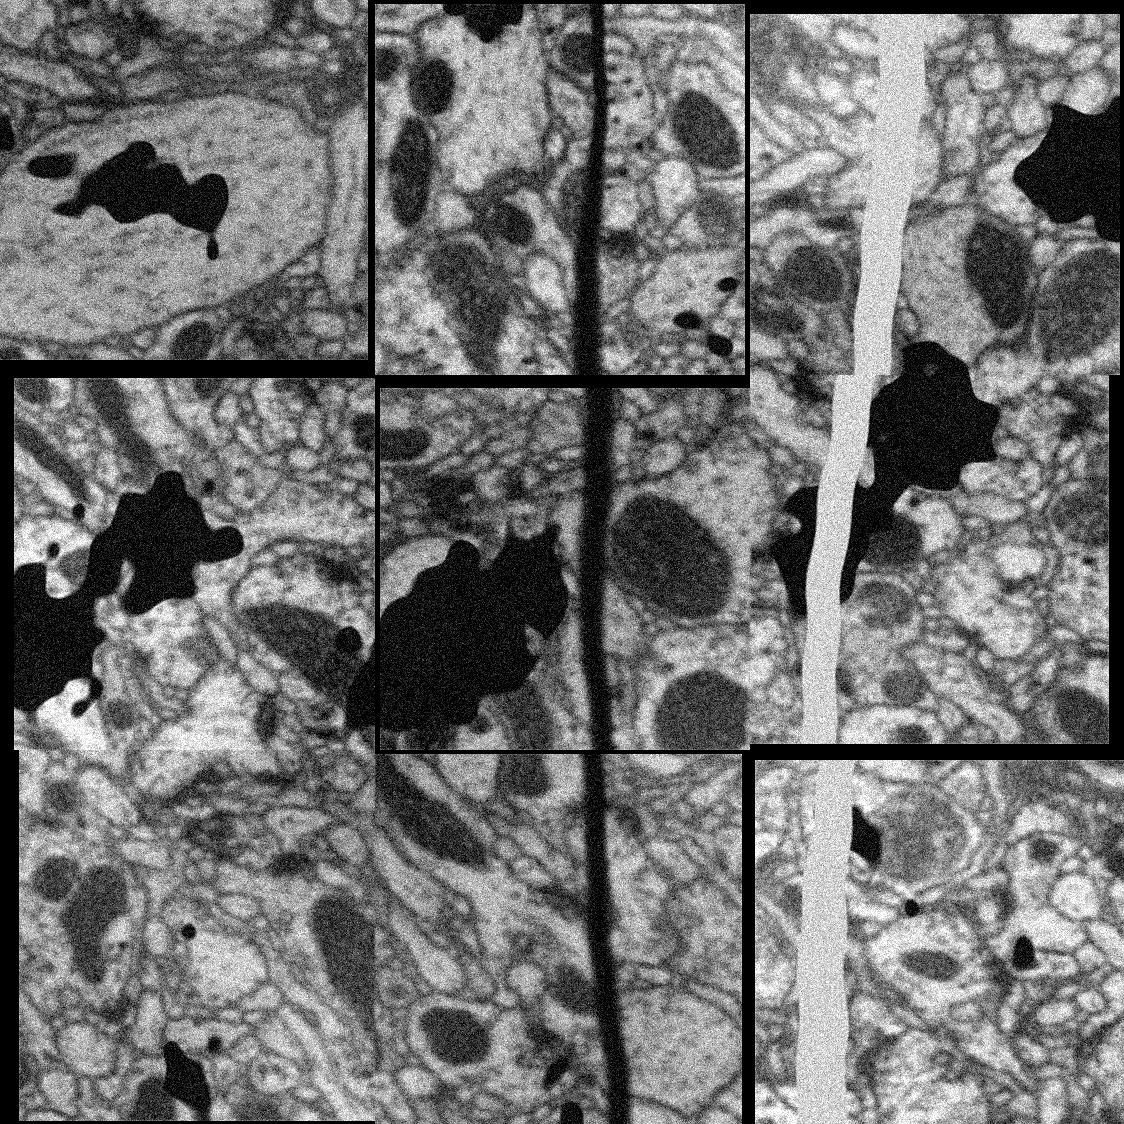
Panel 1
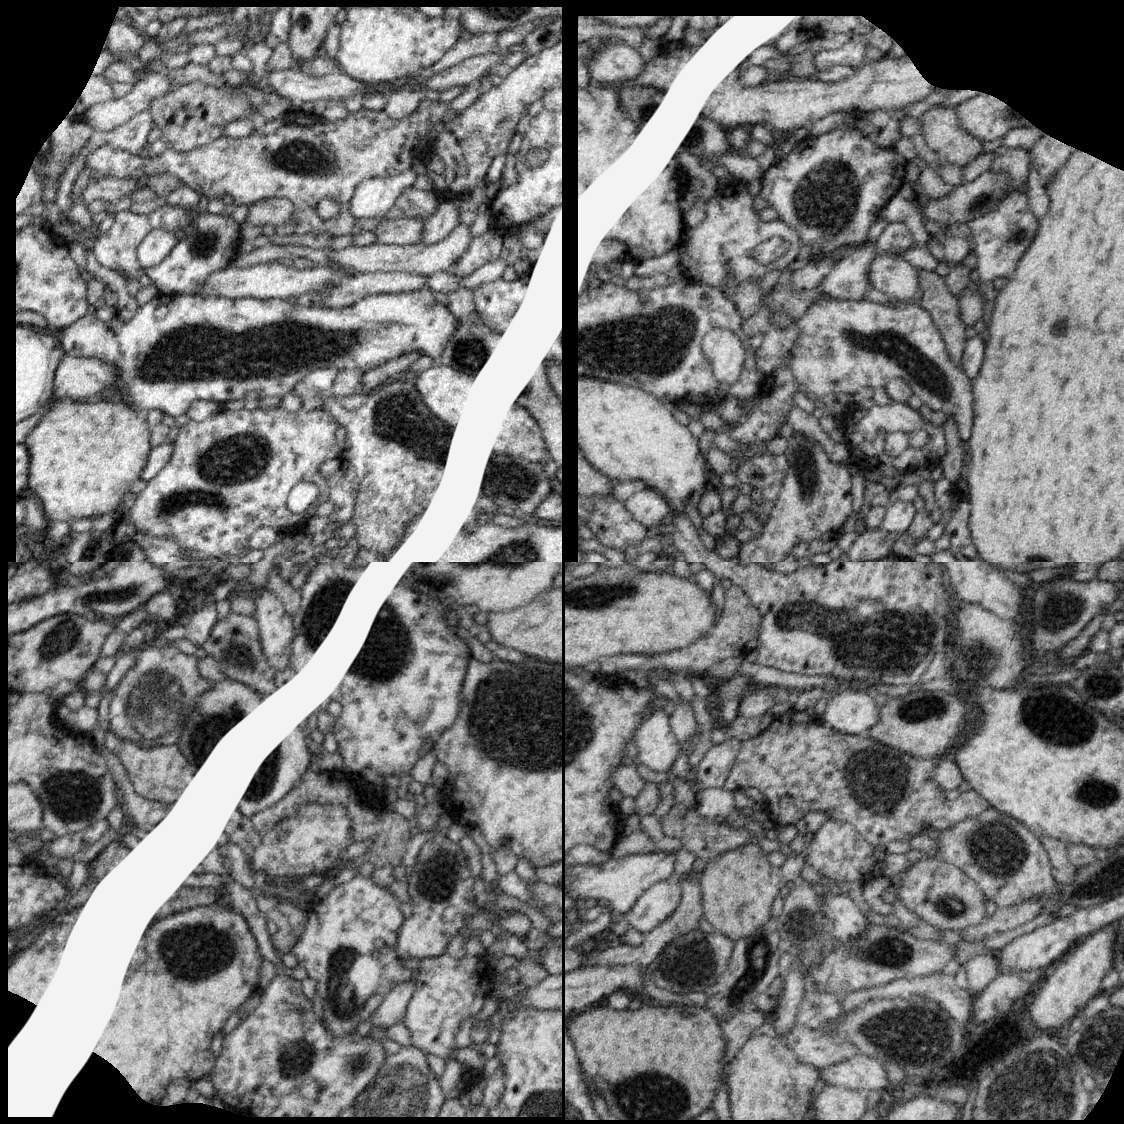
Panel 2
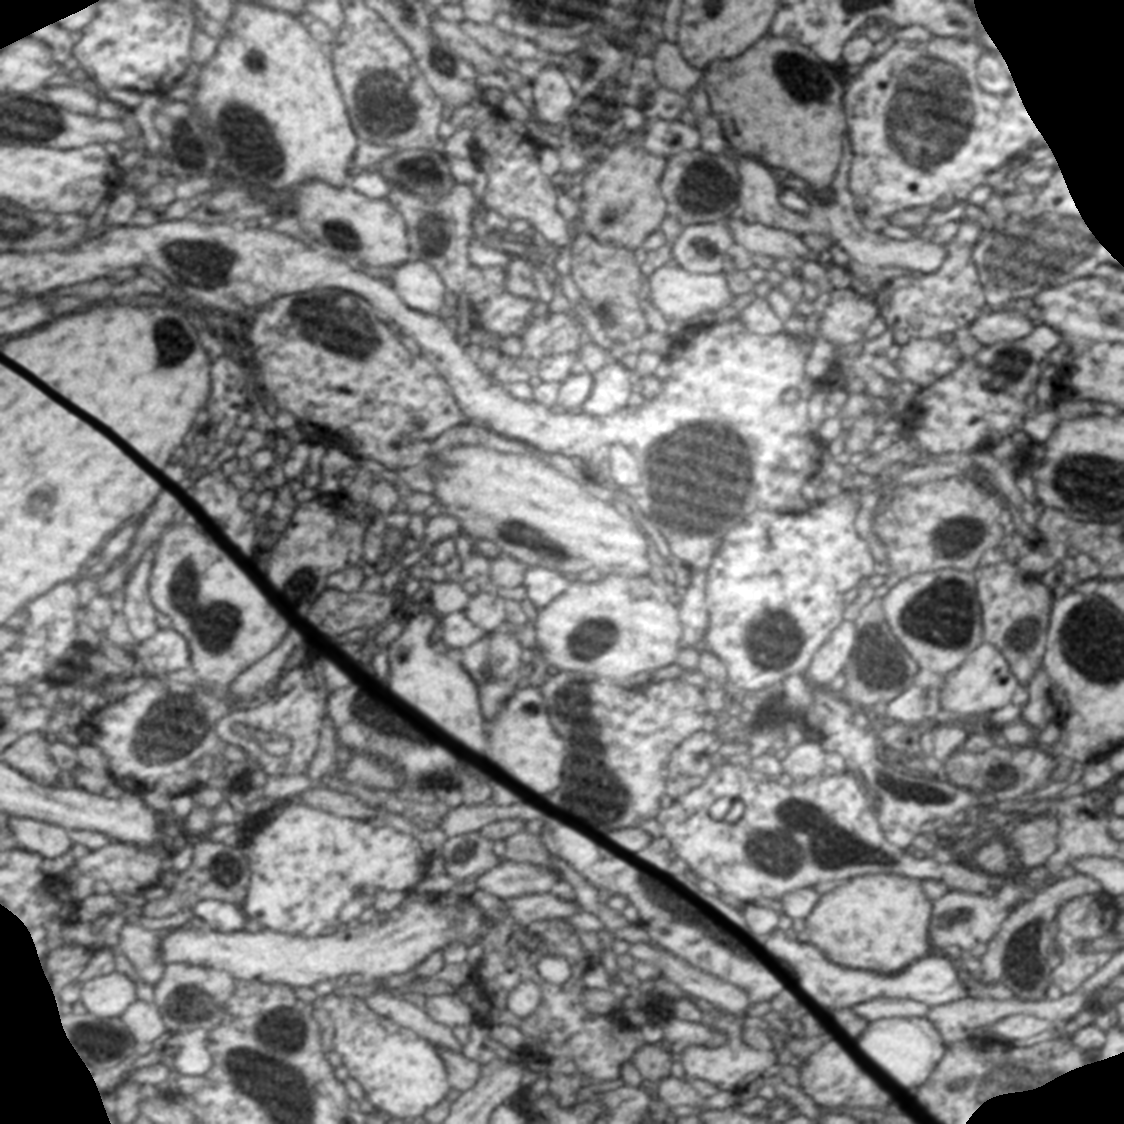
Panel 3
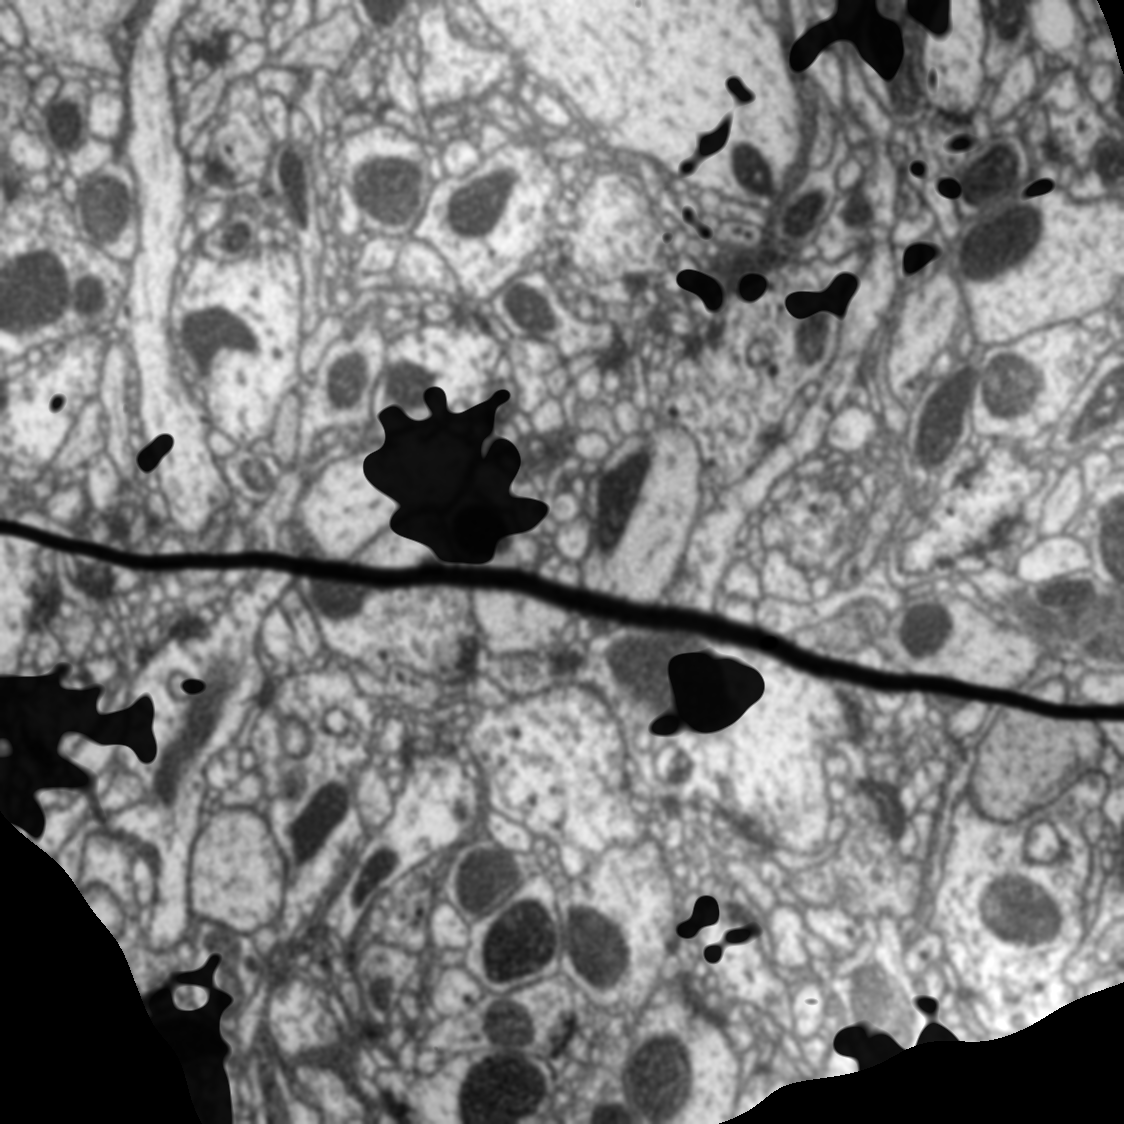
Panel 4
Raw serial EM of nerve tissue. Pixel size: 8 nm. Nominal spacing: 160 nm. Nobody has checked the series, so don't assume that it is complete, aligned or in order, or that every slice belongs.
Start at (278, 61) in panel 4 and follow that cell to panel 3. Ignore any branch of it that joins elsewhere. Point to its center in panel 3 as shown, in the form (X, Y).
(29, 754)

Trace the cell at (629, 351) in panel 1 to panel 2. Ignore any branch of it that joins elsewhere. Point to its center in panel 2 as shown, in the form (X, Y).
(715, 767)

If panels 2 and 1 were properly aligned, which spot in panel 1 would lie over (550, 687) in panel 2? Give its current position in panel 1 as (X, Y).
(632, 554)

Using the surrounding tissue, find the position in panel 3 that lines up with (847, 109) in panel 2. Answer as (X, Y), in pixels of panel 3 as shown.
(85, 802)

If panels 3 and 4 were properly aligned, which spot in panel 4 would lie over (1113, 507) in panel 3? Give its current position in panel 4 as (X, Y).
(632, 1109)

